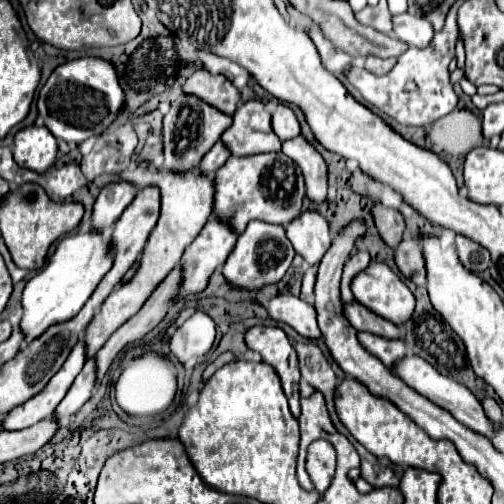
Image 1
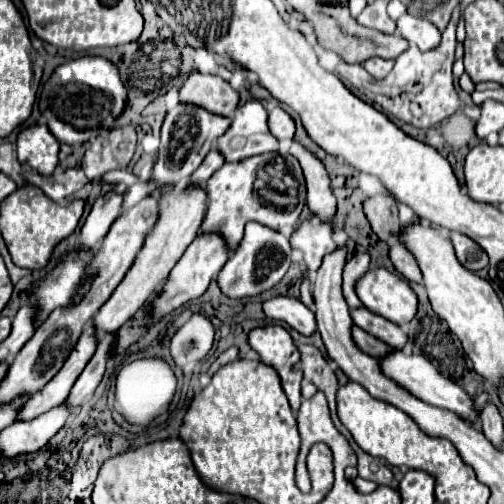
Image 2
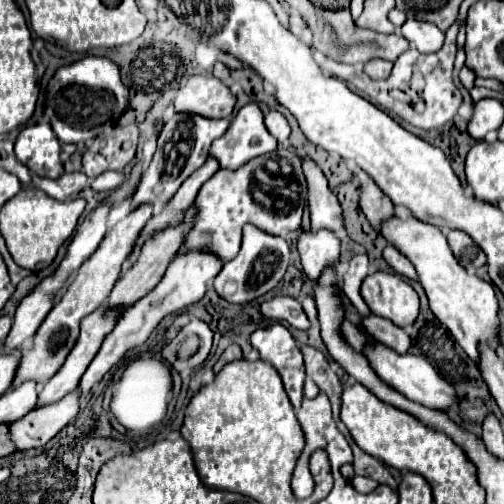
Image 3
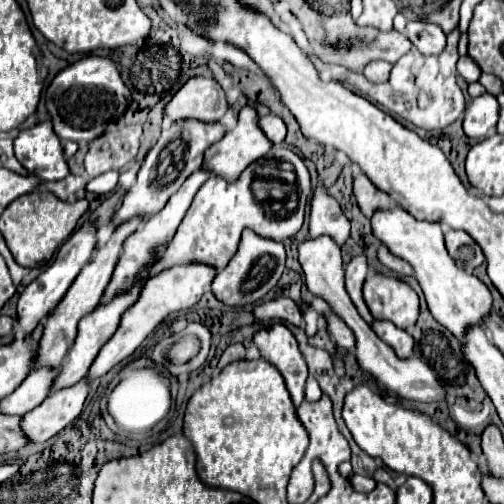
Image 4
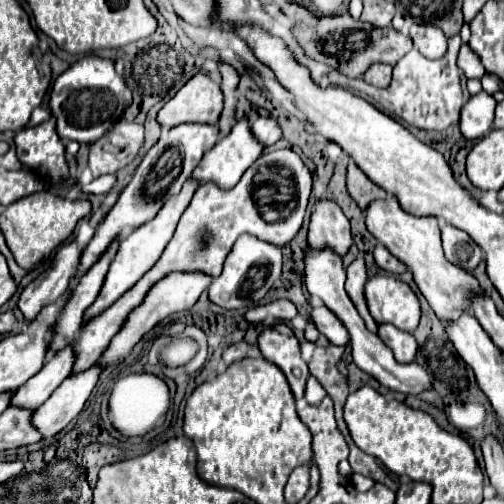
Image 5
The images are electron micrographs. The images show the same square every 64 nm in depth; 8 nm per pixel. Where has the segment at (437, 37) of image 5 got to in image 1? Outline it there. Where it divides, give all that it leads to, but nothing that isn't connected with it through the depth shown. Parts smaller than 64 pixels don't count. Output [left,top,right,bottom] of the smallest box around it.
[392,14,434,48]

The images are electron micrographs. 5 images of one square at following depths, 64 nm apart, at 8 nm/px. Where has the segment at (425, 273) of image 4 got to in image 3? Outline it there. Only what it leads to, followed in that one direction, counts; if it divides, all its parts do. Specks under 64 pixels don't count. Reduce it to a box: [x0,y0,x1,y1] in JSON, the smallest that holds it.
[380,216,498,362]

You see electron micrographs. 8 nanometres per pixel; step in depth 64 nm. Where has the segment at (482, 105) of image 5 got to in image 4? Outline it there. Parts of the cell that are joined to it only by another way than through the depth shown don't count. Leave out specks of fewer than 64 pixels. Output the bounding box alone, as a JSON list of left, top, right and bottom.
[464,94,500,140]

